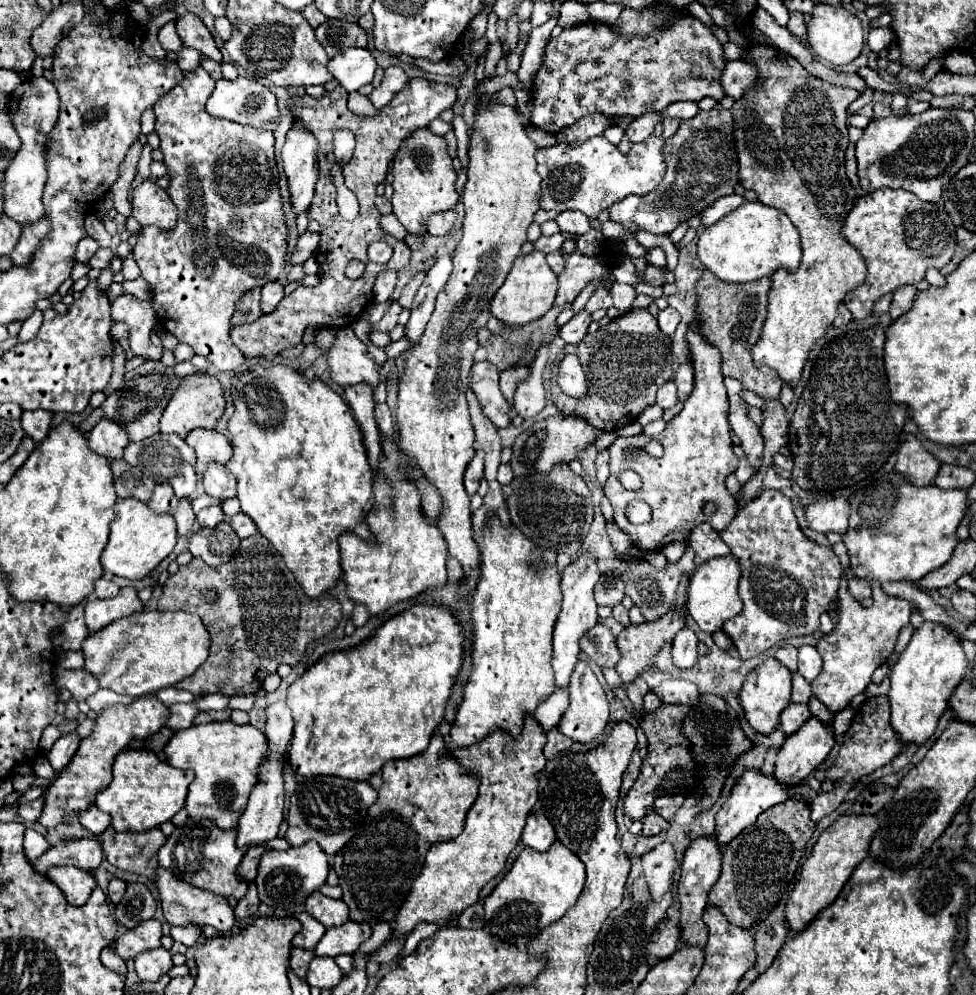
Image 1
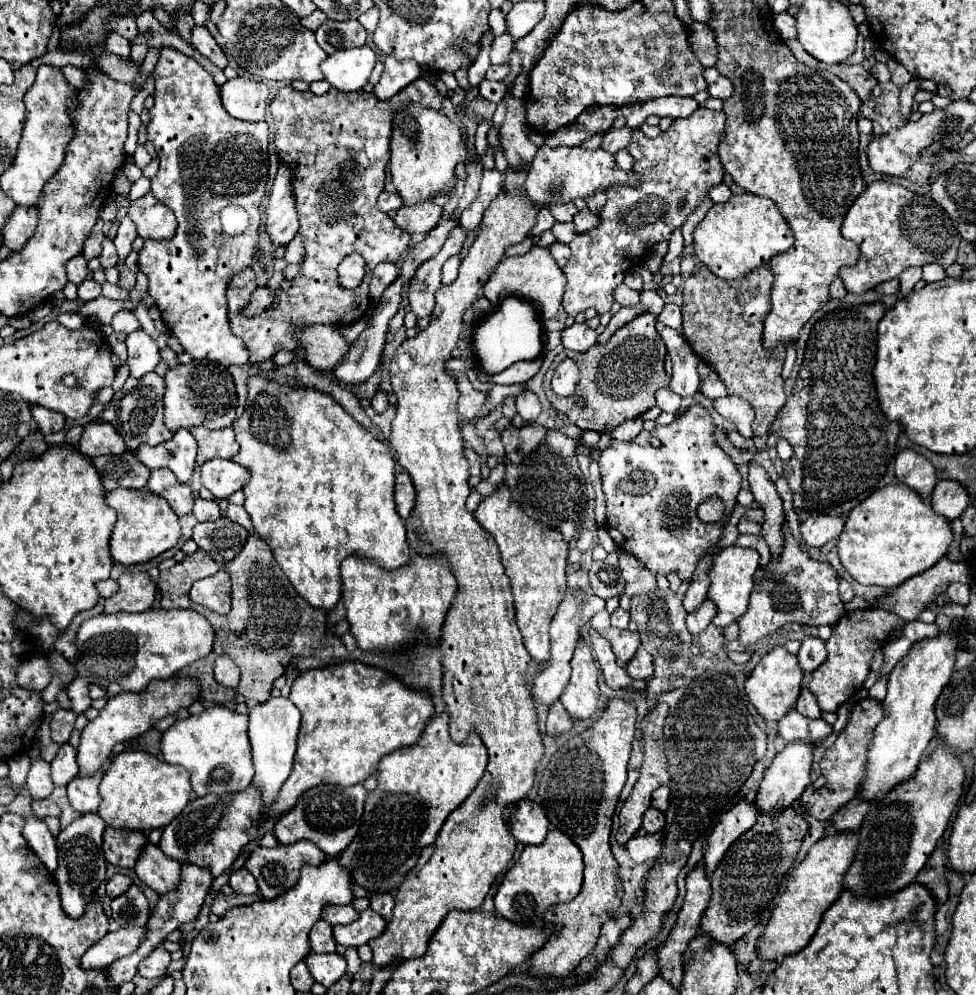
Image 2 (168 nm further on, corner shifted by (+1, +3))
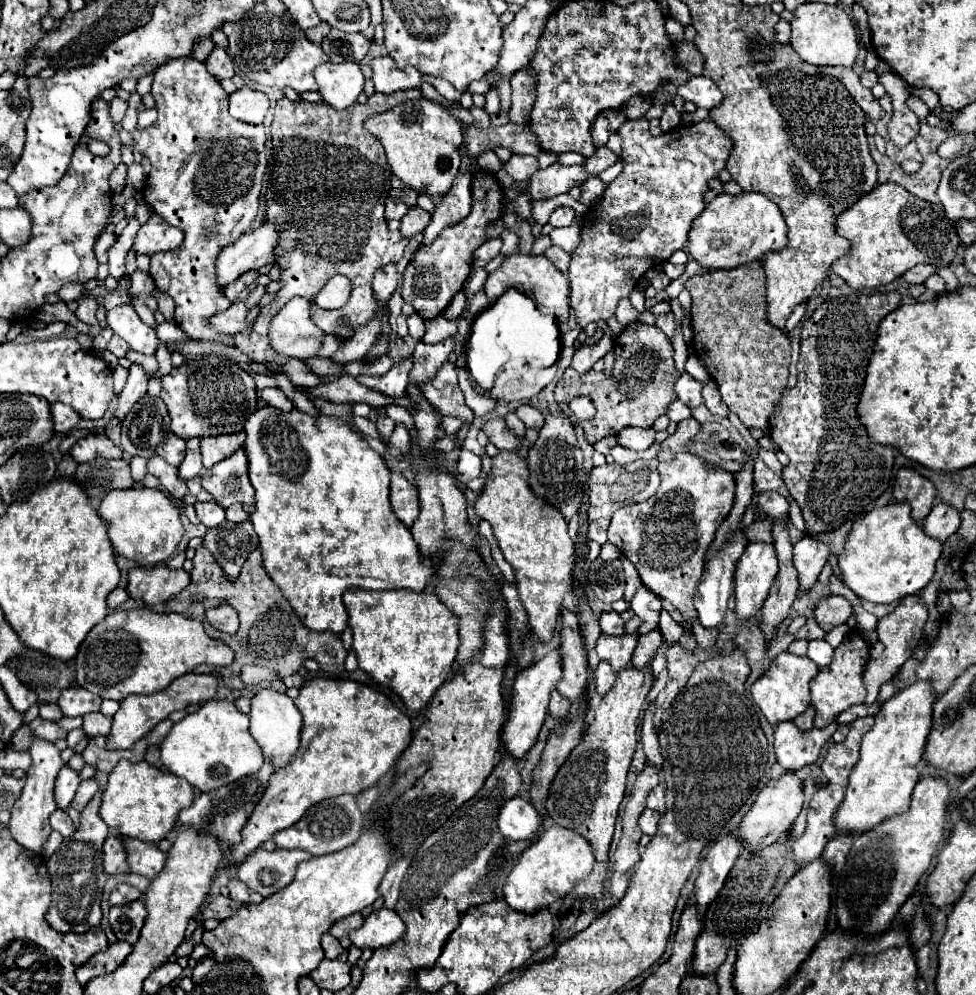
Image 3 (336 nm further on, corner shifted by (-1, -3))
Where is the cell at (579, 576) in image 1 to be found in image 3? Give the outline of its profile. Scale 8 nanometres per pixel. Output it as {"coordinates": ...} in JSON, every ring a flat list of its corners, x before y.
{"coordinates":[[554,649,548,653,544,659,536,661,528,669,522,669,514,683,512,683,512,695,510,695,510,705,508,705,508,717,504,723,502,731,502,751,504,755,512,755,514,761,522,761,524,755,530,751,530,747,538,741,538,733,542,729,542,723,548,713,548,701,552,689,556,689,556,681,562,675,560,667,560,651]]}

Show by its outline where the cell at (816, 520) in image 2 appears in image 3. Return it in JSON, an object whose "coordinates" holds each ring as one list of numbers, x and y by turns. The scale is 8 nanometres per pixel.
{"coordinates":[[802,537,798,543,794,543,794,567,798,571,800,591,808,593,814,587,828,555,830,547,818,537]]}

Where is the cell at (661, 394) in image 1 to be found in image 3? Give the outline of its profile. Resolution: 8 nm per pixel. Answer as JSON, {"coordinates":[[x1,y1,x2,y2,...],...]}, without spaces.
{"coordinates":[[674,401,674,403,670,403,668,405,668,413,666,413,674,423,680,423,680,421,684,421,684,419,690,419,692,417,692,411,690,411,690,407,686,407,684,403,680,403,680,401]]}

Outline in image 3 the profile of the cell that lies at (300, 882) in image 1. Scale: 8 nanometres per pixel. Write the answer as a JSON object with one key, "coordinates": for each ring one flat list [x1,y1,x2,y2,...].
{"coordinates":[[256,849,238,865,238,879,262,897,270,897,284,889,296,875,300,861,310,859,308,851,300,849]]}

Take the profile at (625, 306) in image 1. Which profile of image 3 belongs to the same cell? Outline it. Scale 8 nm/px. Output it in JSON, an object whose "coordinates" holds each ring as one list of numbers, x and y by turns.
{"coordinates":[[622,299,620,303,618,303,618,307,616,307,616,319,618,319,618,323,622,325,622,327,628,327,630,323,636,323,638,321,638,311,632,307,632,303,630,303,630,299]]}

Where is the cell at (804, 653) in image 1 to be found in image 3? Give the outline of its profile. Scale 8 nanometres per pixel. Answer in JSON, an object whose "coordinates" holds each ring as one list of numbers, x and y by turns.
{"coordinates":[[824,639,810,641,810,645,808,645,808,657,810,657,818,667,826,667,828,663,832,663,832,655,834,655,834,649,832,649,830,643,826,643]]}

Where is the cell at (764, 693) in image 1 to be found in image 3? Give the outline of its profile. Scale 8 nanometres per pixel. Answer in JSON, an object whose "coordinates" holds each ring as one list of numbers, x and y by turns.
{"coordinates":[[780,653,768,667,768,671,752,685,750,693,768,723,778,725,782,721,792,721,810,707,810,681,818,673,818,665,808,657,798,657,792,653]]}

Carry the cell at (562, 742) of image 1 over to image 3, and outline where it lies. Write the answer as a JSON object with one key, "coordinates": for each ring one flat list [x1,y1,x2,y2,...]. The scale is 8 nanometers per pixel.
{"coordinates":[[552,691,550,695,550,715,554,715,556,719,566,719,570,715,572,703,568,699,564,699,558,691]]}

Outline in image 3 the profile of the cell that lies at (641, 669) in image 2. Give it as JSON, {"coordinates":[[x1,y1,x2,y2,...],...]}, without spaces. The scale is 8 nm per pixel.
{"coordinates":[[652,629,646,635,638,637,638,645,632,657,634,667,648,667,656,655,656,649,662,645,662,633,660,629]]}

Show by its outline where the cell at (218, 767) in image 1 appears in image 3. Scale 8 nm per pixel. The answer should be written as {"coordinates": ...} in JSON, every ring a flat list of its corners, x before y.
{"coordinates":[[216,699,206,701,196,713,174,723,160,743,160,753,170,773,186,779,200,791,212,791,234,783,244,775,252,775,264,763,264,753,248,731,248,715,240,713,234,703]]}

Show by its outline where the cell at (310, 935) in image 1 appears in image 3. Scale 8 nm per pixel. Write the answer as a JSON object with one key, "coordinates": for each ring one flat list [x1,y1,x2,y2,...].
{"coordinates":[[326,933,322,937,322,949,326,953,326,959,340,959,340,961,348,959,348,949,344,949,340,945,340,941,336,937,332,937,330,933]]}

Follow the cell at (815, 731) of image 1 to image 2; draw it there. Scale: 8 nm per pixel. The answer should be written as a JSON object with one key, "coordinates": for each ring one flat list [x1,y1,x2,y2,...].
{"coordinates":[[794,741,794,743,788,743,780,753,776,753,772,765,766,769,764,779,760,781,760,789,756,795,756,807,760,813,780,811,784,807,790,807,804,793,806,785,810,783,814,747,816,745,810,745,806,741]]}

